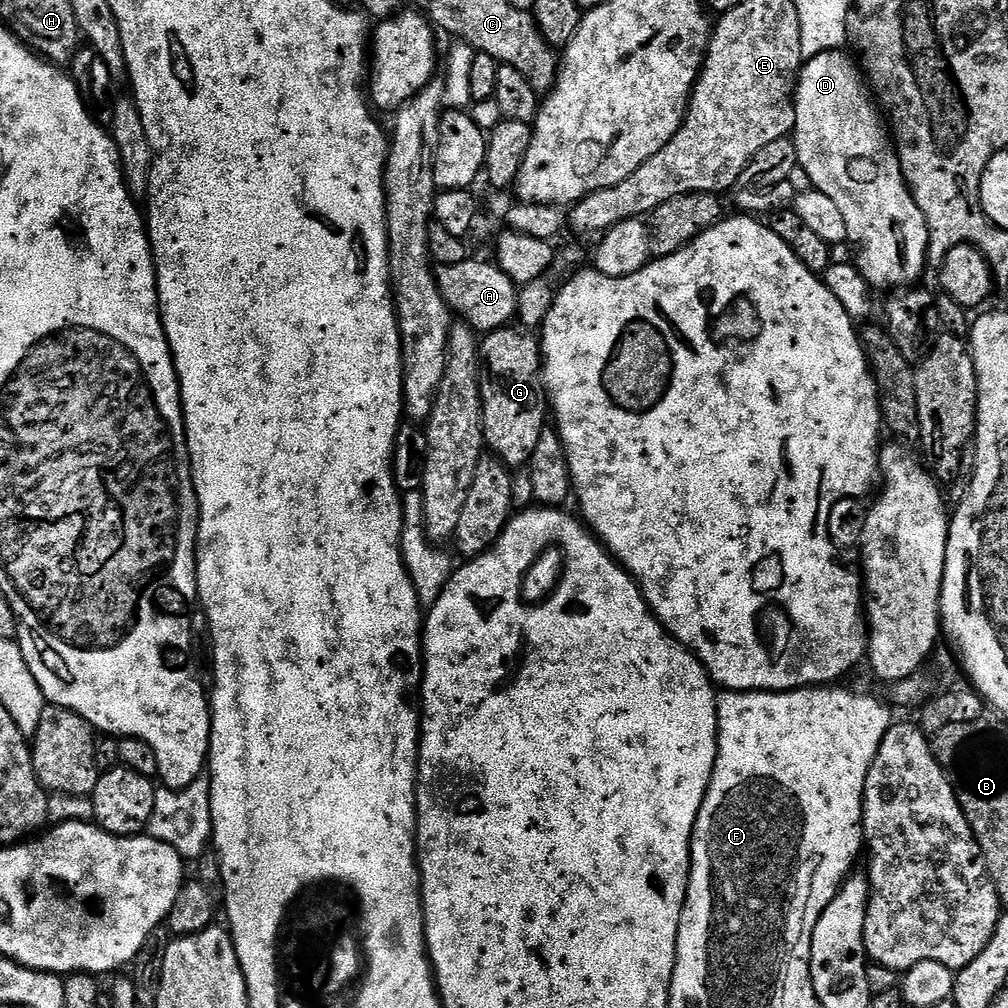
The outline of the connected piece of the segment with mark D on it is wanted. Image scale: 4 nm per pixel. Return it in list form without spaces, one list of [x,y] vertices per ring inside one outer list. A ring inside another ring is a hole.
[[[847,51],[823,52],[801,67],[796,82],[794,141],[798,164],[805,168],[813,189],[826,194],[846,218],[847,243],[857,248],[854,265],[869,289],[904,290],[915,285],[924,272],[924,263],[930,259],[926,218],[922,218],[922,210],[918,210],[918,202],[914,202],[904,180],[889,129],[866,87],[865,77]]]

